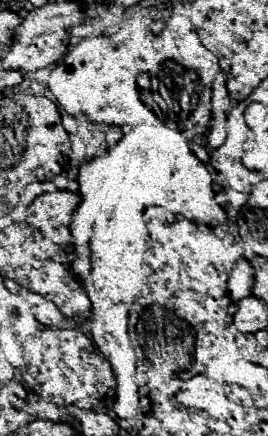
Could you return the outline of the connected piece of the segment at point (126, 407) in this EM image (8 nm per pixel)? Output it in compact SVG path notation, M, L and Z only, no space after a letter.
M138 126L124 134L116 144L106 148L102 154L84 158L76 172L76 192L80 196L78 206L72 214L70 234L72 234L72 274L80 280L80 286L88 294L90 308L90 334L96 348L110 362L110 368L116 376L114 414L116 418L132 418L138 410L138 386L132 380L134 374L134 352L128 338L128 308L140 292L142 284L142 252L146 250L146 224L144 210L150 206L160 206L170 214L184 216L194 222L210 224L212 228L225 227L228 215L223 208L216 204L216 192L213 188L214 178L206 163L200 162L198 156L188 148L182 132L168 130L162 126Z

